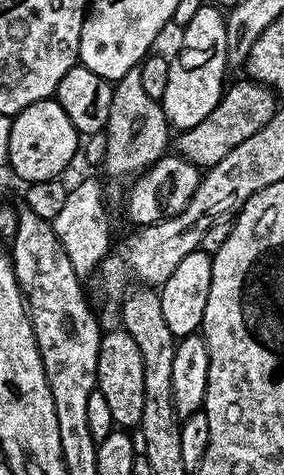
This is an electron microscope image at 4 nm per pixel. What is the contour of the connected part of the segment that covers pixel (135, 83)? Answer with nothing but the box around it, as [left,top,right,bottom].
[103,67,170,178]

